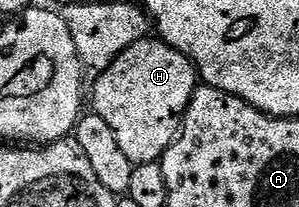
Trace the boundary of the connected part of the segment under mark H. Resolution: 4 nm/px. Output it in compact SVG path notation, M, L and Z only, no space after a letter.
M146 39L137 41L123 55L119 55L96 78L93 85L92 112L98 113L115 131L115 140L119 147L127 154L134 165L160 162L161 156L171 147L171 143L181 132L181 122L185 120L185 112L189 110L191 97L199 84L197 66L190 63L179 51L175 51L165 41L160 39Z

